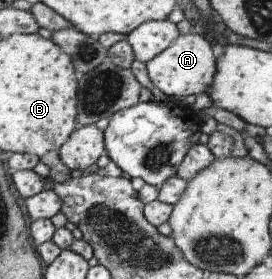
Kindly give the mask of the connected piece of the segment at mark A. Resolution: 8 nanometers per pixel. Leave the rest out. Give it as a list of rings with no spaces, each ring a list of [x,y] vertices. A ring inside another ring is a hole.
[[[197,30],[179,35],[169,48],[164,49],[145,64],[152,85],[172,99],[184,99],[187,95],[207,93],[213,82],[216,60],[210,43]]]

